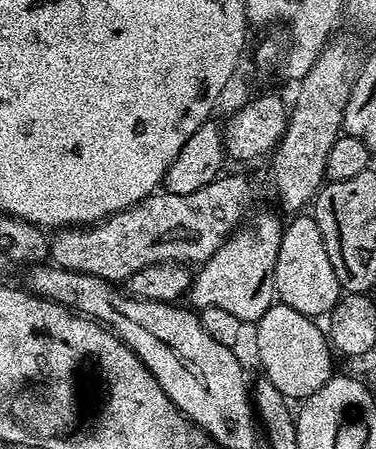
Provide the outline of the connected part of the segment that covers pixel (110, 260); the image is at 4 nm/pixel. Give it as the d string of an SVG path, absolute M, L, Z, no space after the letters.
M221 175L206 187L190 191L190 195L174 195L167 191L151 193L146 200L132 205L129 209L118 211L114 215L83 227L60 227L51 234L48 257L51 264L59 269L69 269L75 273L85 273L101 277L113 283L127 282L130 275L142 271L151 265L175 263L189 267L199 266L210 259L218 247L245 220L252 201L252 189L244 177Z

